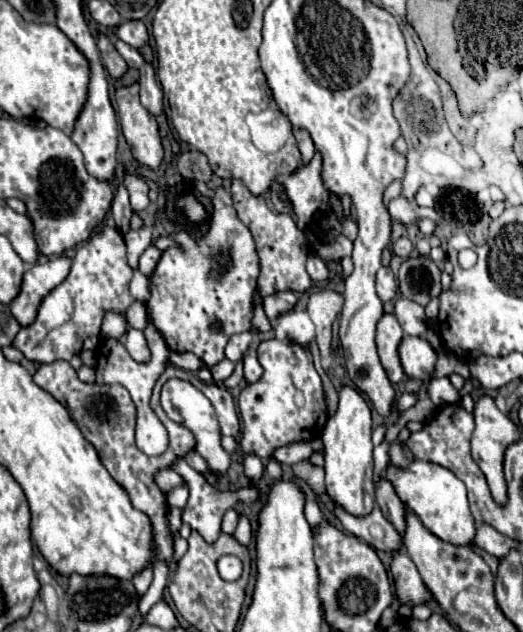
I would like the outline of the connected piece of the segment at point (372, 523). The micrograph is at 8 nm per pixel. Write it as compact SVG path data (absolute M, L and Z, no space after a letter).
M335 506L335 516L339 518L339 522L343 524L343 528L347 532L365 540L375 550L397 552L403 546L401 534L393 528L393 524L389 524L389 520L383 516L383 512L379 508L375 508L369 516L355 518L355 516L347 514L345 510L341 510L339 506Z

